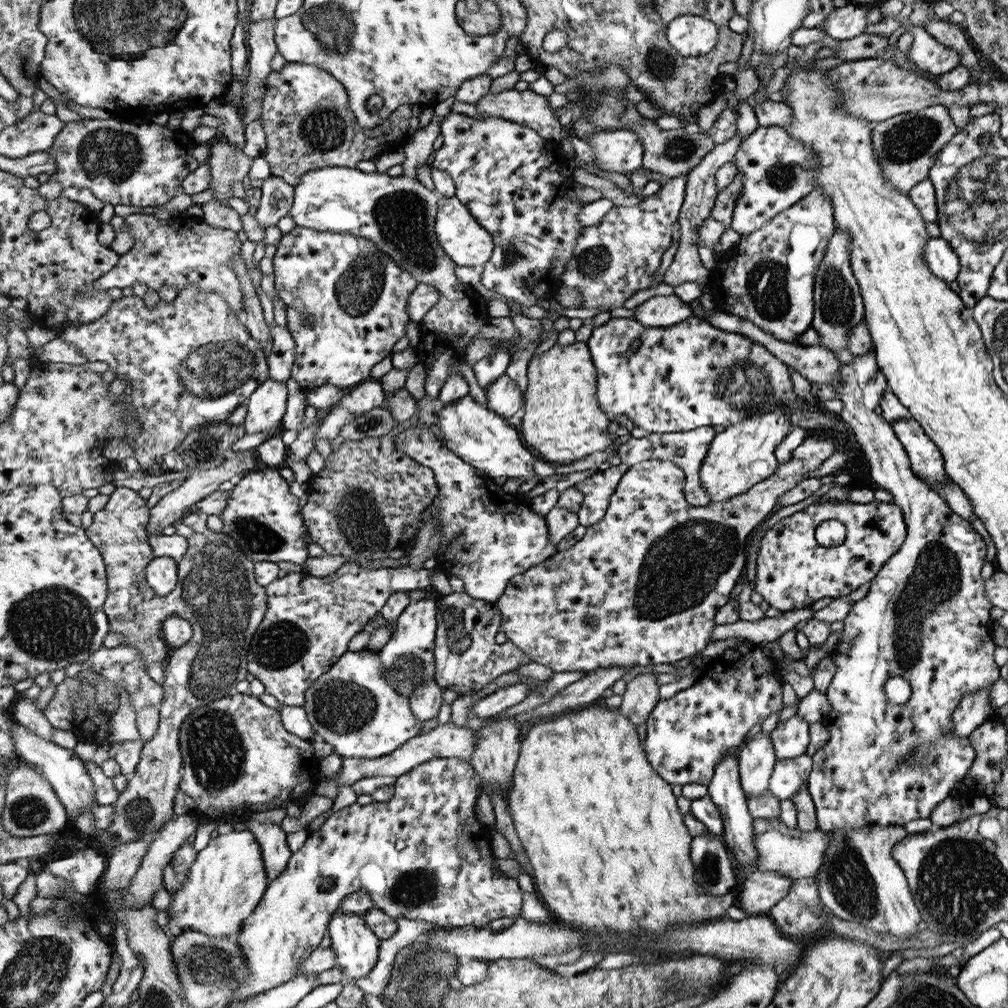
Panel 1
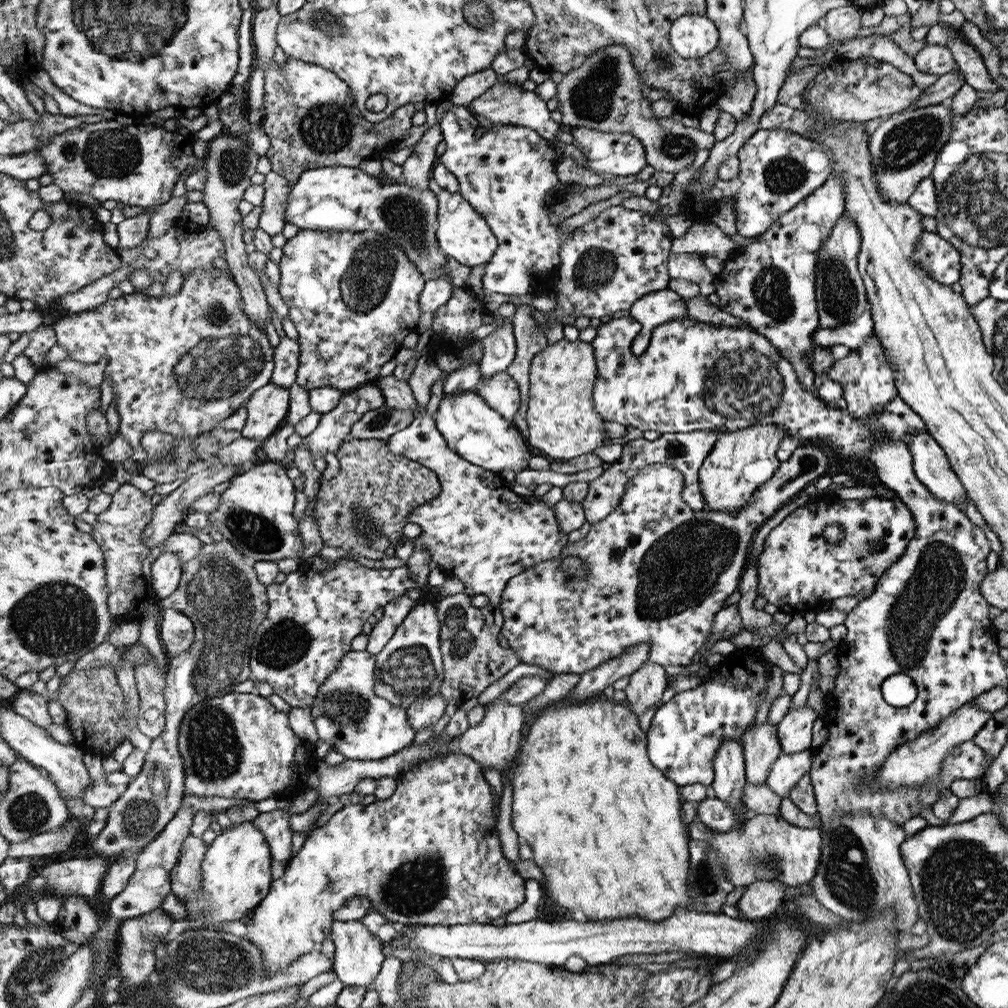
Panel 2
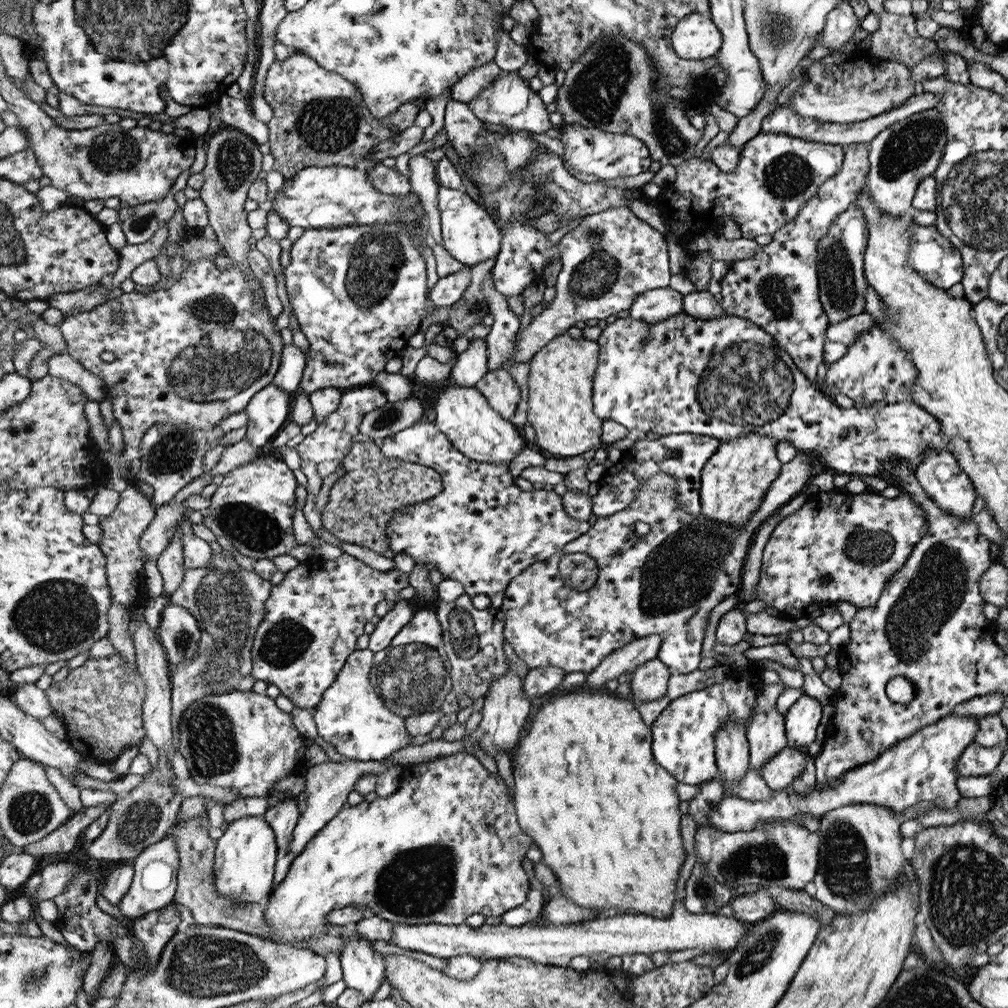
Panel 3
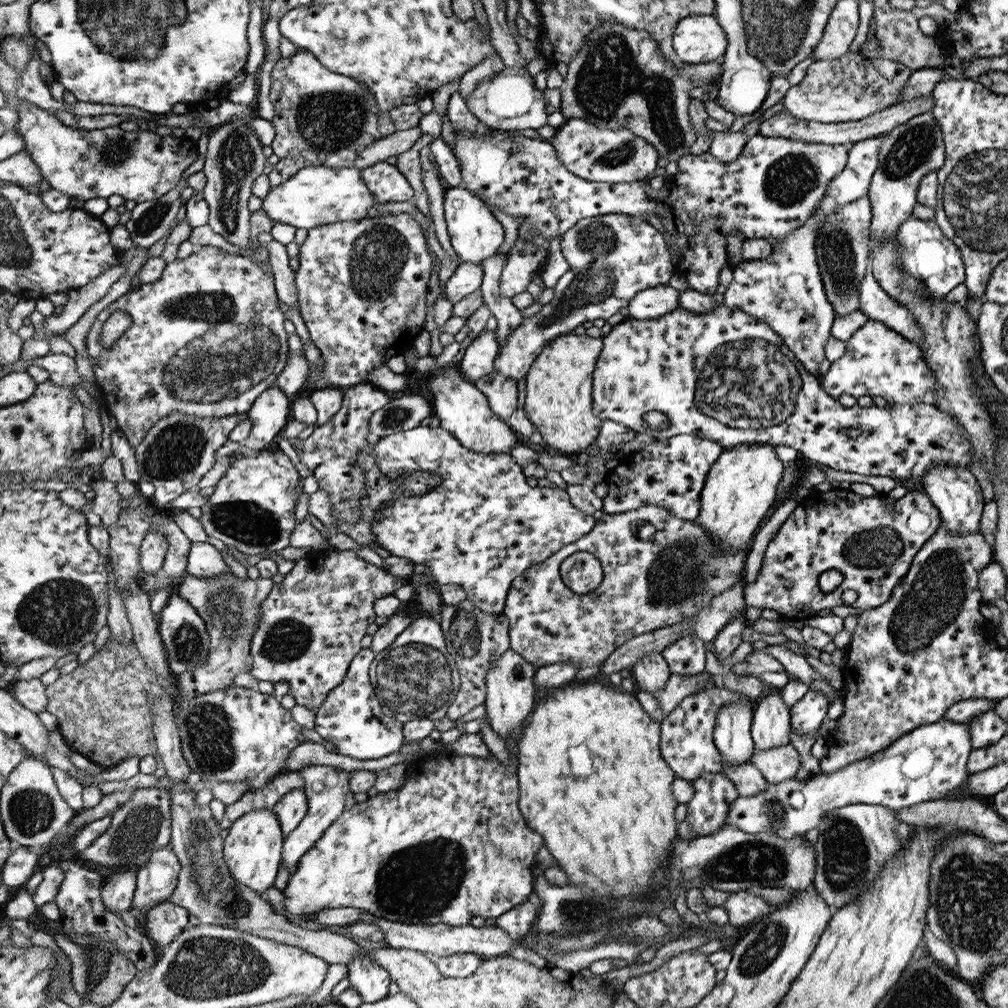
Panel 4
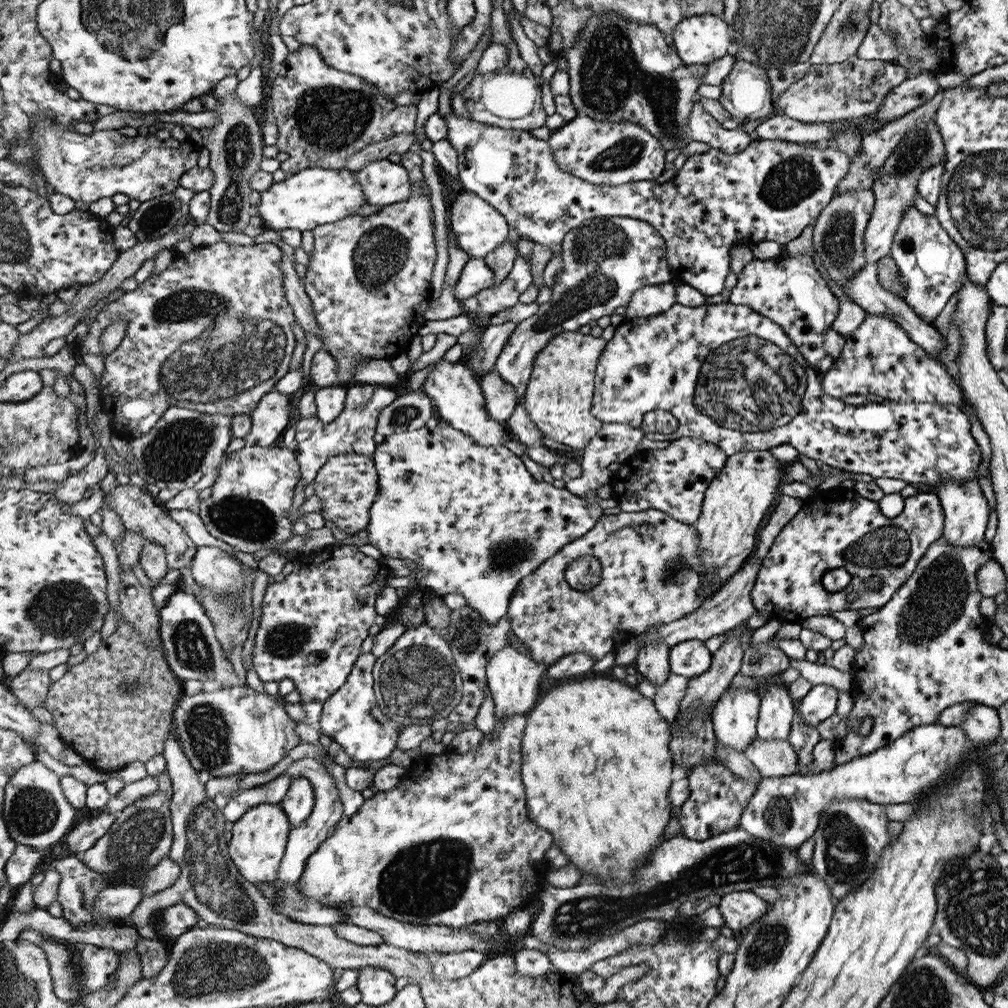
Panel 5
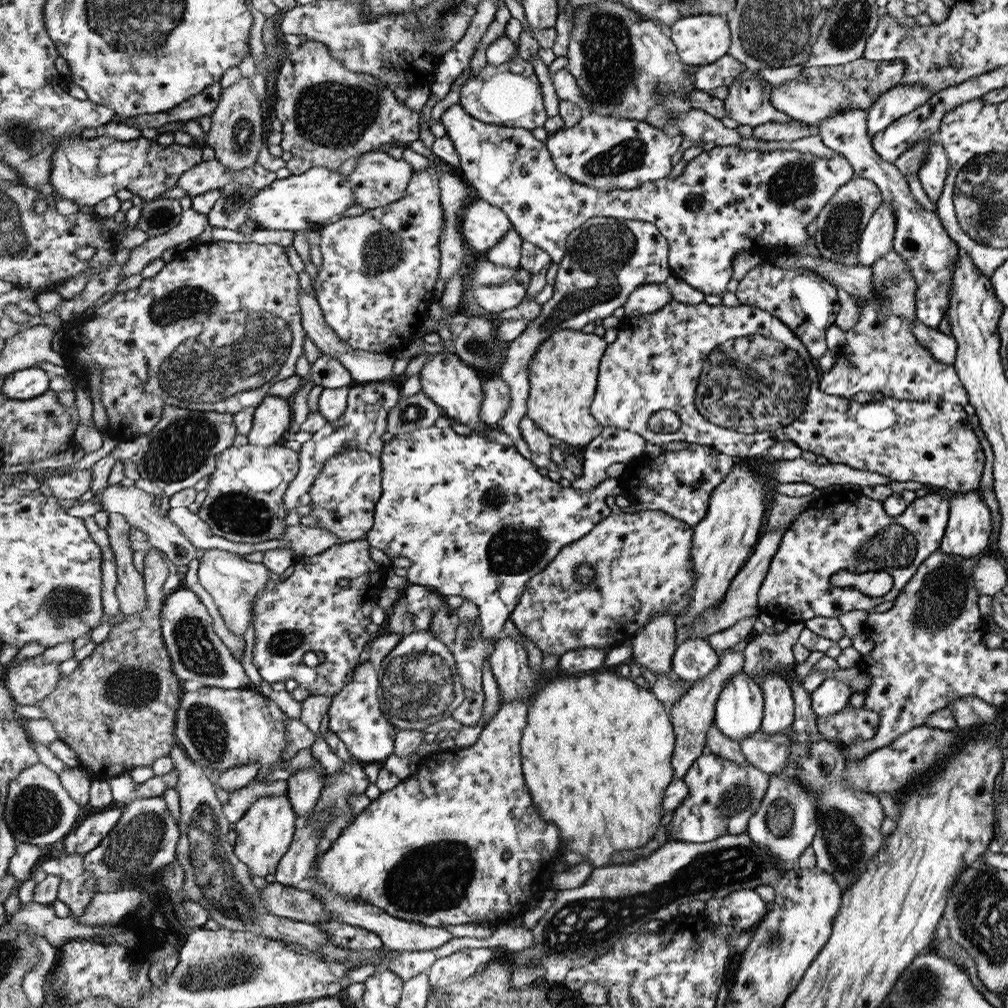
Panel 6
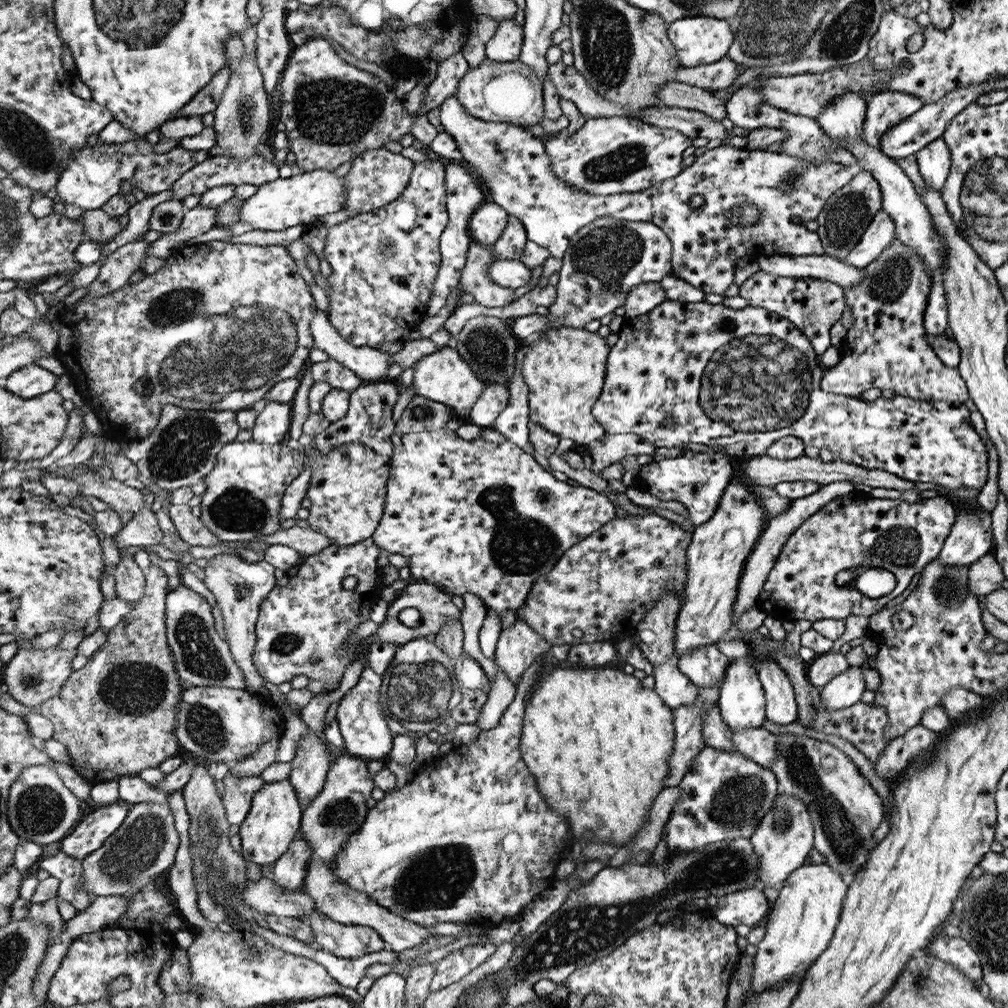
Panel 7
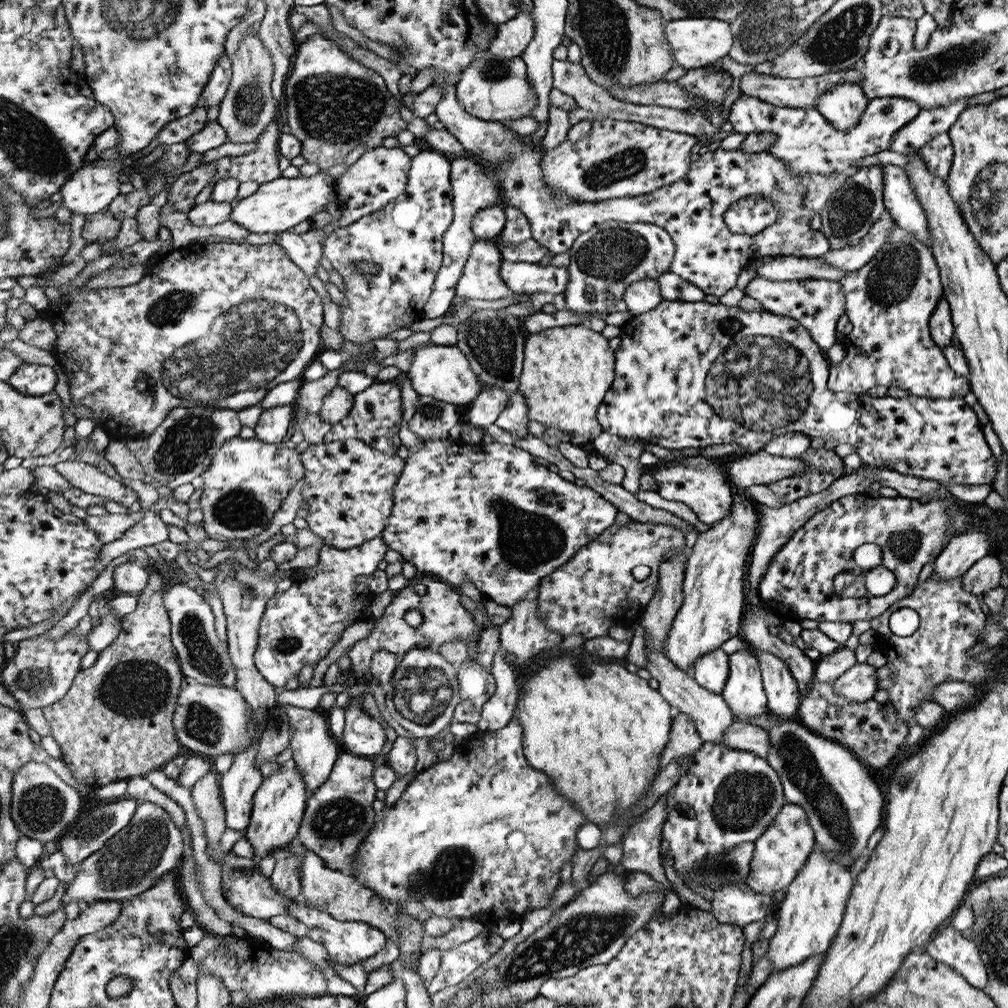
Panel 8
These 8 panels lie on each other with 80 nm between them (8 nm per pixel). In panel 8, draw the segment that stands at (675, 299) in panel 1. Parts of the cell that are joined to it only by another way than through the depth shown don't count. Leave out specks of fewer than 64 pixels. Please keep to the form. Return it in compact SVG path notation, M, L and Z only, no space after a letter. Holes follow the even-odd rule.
M645 278L632 283L627 288L623 300L632 316L638 316L656 308L663 301L663 298L657 280Z

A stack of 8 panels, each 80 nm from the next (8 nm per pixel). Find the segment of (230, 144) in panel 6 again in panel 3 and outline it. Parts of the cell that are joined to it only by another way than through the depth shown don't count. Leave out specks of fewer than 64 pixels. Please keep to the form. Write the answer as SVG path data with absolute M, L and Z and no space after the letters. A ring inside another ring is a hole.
M223 126L206 138L207 161L201 173L205 176L204 184L199 190L200 198L208 209L209 224L217 234L217 241L223 247L224 255L233 260L233 264L243 264L249 268L246 252L250 248L248 240L253 230L246 222L244 202L248 200L250 184L256 180L262 164L262 153L256 142L246 132L235 126Z

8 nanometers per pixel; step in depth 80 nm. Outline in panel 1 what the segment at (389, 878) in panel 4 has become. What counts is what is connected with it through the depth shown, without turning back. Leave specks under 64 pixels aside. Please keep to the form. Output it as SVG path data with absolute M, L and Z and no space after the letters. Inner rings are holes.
M435 758L428 762L419 764L399 776L394 785L394 794L388 802L372 801L366 805L353 803L346 806L337 812L332 813L324 824L317 831L309 833L302 848L292 853L289 858L287 867L279 874L279 876L270 881L265 895L260 899L259 906L255 908L252 916L249 916L243 924L243 928L238 935L237 941L240 946L243 946L244 953L248 958L248 969L251 970L251 979L248 983L244 983L243 987L236 992L236 996L232 998L232 1005L252 999L260 994L272 991L272 988L288 983L295 977L296 971L300 966L311 956L311 952L320 947L320 943L324 940L324 934L330 927L331 916L339 910L344 899L351 894L352 891L364 891L371 896L371 901L374 907L383 909L388 916L394 920L404 917L409 919L425 920L439 924L446 928L450 925L451 928L468 928L486 926L491 920L496 918L517 918L519 912L523 908L523 889L519 881L510 876L504 876L503 872L497 868L498 862L492 860L492 850L490 850L490 842L488 838L494 834L493 828L490 828L482 823L476 815L476 806L478 806L479 790L482 788L482 780L478 773L475 772L475 767L468 764L466 760L459 758Z

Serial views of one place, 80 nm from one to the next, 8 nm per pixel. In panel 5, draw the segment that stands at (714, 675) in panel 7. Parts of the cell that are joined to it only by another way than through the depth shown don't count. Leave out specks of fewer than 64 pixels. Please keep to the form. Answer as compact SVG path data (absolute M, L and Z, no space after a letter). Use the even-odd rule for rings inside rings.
M686 641L671 646L668 658L672 673L691 679L710 670L714 656L704 642Z

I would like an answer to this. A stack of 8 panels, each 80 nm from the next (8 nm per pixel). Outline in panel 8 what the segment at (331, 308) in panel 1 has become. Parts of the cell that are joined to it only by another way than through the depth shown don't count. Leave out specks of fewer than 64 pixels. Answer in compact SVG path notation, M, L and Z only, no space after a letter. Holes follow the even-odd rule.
M431 149L420 150L418 155L411 158L410 178L404 195L394 199L390 206L374 211L355 223L334 228L325 238L323 257L330 260L334 270L342 276L345 286L343 293L348 300L348 306L339 308L342 314L341 335L346 341L370 343L378 338L385 338L398 328L405 328L414 320L425 318L424 310L434 290L436 272L439 272L438 268L443 264L443 236L454 218L451 158ZM360 262L378 264L380 269L374 275L357 273L355 266L360 265Z

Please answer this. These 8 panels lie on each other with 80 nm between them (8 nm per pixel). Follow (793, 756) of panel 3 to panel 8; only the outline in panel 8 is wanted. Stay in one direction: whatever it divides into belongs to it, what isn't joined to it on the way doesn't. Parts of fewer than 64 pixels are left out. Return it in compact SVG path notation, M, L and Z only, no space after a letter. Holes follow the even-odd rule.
M734 720L733 724L724 731L725 739L722 744L731 749L754 752L760 758L767 760L769 750L771 750L771 738L768 731L753 726L744 720Z

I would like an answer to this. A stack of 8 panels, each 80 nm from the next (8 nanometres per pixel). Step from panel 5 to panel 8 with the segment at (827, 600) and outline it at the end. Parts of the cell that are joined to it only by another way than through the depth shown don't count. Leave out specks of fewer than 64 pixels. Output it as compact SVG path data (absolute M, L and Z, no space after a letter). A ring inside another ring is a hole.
M873 491L852 494L835 500L809 519L804 527L796 531L781 551L772 559L767 573L758 585L760 606L765 608L772 617L779 617L788 622L816 620L816 622L847 622L869 620L882 615L884 611L893 609L893 604L914 592L918 583L918 574L923 566L935 560L941 553L945 538L951 536L952 516L948 501L930 501L904 497L883 498ZM862 544L878 544L882 547L883 559L881 564L895 574L896 587L884 596L870 598L868 604L862 604L862 614L840 614L842 602L834 592L835 576L843 572L852 562L856 548Z

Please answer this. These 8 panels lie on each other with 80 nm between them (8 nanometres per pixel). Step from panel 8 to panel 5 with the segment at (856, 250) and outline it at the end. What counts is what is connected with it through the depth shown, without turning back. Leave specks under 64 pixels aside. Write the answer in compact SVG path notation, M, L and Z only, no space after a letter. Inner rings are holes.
M918 122L901 138L892 154L881 165L881 175L871 186L876 196L874 214L864 237L864 252L868 263L876 263L891 252L891 244L904 213L913 206L917 184L922 172L946 158L945 146L935 122Z

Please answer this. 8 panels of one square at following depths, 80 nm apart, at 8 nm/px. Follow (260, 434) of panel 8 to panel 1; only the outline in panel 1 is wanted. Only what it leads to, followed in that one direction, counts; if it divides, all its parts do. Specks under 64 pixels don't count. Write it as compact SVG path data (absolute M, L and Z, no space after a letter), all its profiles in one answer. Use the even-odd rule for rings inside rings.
M268 378L244 404L247 408L243 422L245 434L268 432L274 428L287 412L288 396L287 383Z

